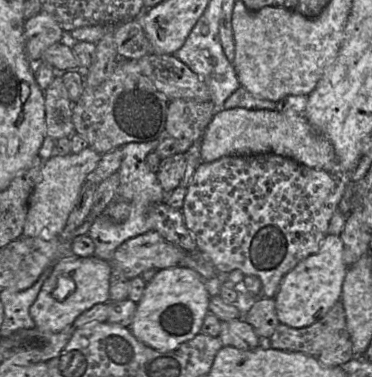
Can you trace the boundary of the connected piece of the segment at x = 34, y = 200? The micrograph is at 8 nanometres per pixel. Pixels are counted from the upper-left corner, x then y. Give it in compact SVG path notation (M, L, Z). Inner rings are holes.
M91 148L65 156L53 155L42 166L39 180L28 201L28 211L21 237L57 238L63 232L67 219L76 205L81 189L89 174L100 161L101 154Z

